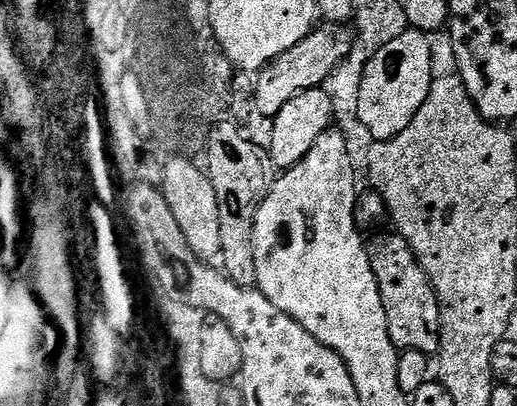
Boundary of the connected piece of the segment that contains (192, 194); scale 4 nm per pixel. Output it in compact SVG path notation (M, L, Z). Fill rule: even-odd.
M173 155L166 160L163 178L160 185L162 194L175 216L180 230L184 233L185 242L192 248L195 255L203 261L211 261L221 253L219 205L216 201L215 189L212 188L210 177L194 162L183 155Z

